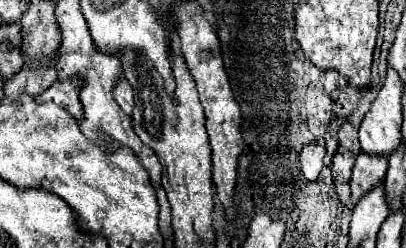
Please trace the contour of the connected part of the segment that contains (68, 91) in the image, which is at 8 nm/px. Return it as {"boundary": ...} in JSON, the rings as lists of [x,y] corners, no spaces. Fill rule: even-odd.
{"boundary":[[[70,76],[66,80],[56,80],[48,90],[38,94],[36,102],[54,102],[62,108],[66,108],[76,120],[82,120],[82,104],[78,100],[78,92],[84,86],[84,80],[80,76]]]}

